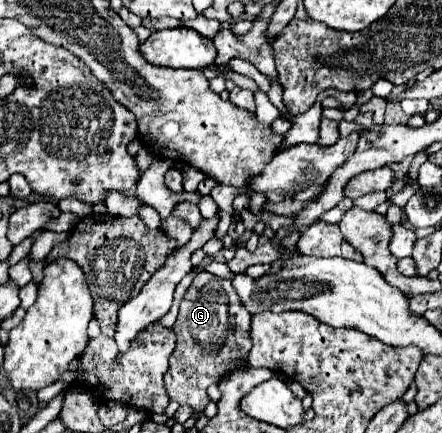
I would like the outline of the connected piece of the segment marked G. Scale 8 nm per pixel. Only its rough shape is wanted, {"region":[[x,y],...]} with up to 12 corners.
{"region":[[200,272],[164,376],[202,414],[206,388],[246,362],[250,314],[232,280]]}

